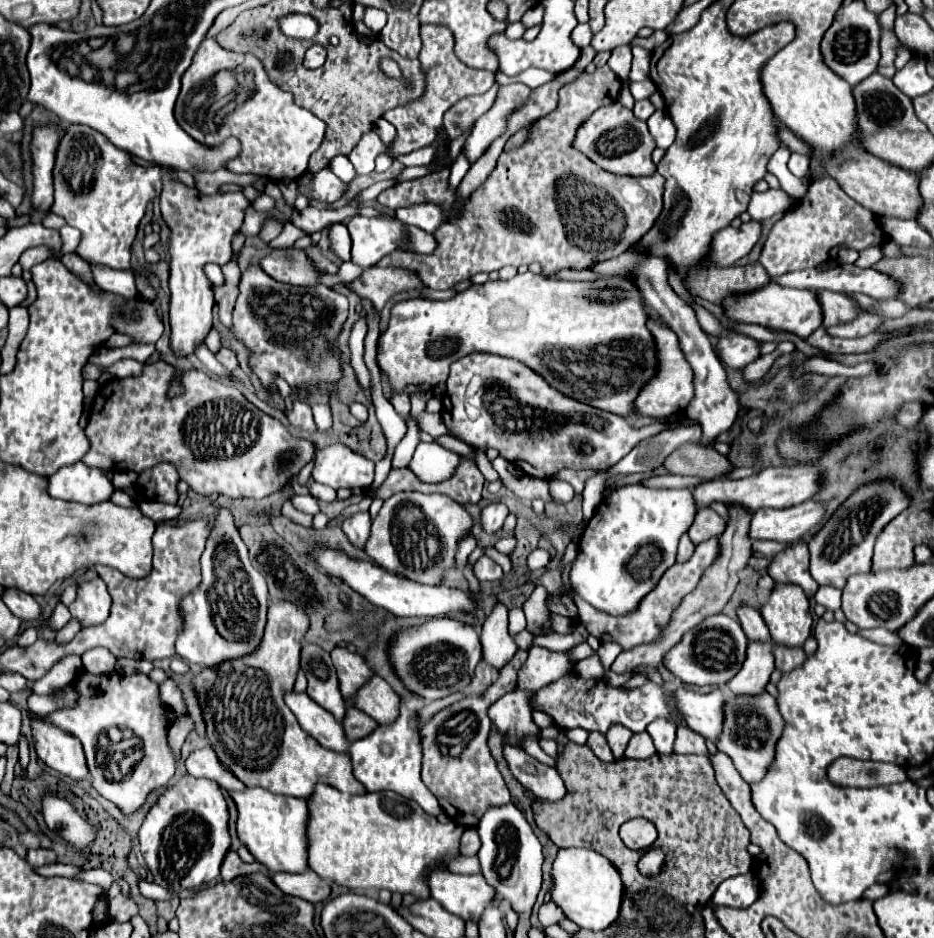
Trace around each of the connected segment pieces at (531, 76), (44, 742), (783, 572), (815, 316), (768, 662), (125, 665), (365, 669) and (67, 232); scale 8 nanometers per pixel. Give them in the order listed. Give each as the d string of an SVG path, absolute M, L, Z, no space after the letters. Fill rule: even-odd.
M529 68L515 77L517 81L529 84L531 88L537 88L541 84L545 84L553 78L553 74L547 74L545 70L537 68Z
M43 718L31 720L31 726L35 736L35 750L49 768L73 780L89 778L87 758L83 754L81 742L75 736L49 726Z
M795 542L791 548L777 554L773 558L767 574L777 584L801 586L807 598L811 598L819 588L819 584L809 574L809 550L807 550L805 542Z
M771 282L765 288L755 290L751 294L725 298L723 308L725 308L725 314L727 314L729 320L771 326L771 328L793 332L793 334L797 334L801 338L807 338L813 330L823 326L823 308L821 308L821 302L819 302L815 292L771 286Z
M749 642L747 662L743 662L743 670L729 682L729 690L735 696L759 696L769 684L773 674L773 644L763 646L761 642Z
M119 658L115 670L119 670L121 674L135 674L135 672L143 672L149 674L153 670L153 662L149 660L131 660L131 658Z
M343 646L333 648L331 660L333 660L333 666L337 668L341 694L347 702L351 702L353 696L359 692L359 688L373 676L373 670L365 664L365 660L359 654L349 652Z
M63 226L61 228L61 238L63 238L63 252L75 252L81 240L81 232L75 230L73 226Z

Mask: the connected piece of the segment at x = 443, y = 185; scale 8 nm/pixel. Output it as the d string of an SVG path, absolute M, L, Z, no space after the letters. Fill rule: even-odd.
M609 66L597 68L593 74L585 72L575 82L563 86L559 90L557 108L551 114L547 114L545 118L539 118L535 122L525 146L511 150L511 152L503 152L499 156L497 168L491 172L487 182L473 192L471 200L465 204L465 214L457 220L449 218L449 208L455 202L455 192L447 190L449 168L427 174L423 178L401 182L395 188L383 190L377 198L383 208L395 210L401 206L435 202L445 208L447 222L435 232L439 248L431 256L397 250L397 252L387 254L379 262L379 266L403 266L403 268L415 270L419 274L419 278L423 278L425 286L429 286L433 290L447 290L447 288L455 288L459 282L469 280L471 276L475 276L479 272L493 272L493 270L501 270L503 266L517 268L517 264L537 262L537 264L541 264L541 272L545 276L555 276L561 270L587 270L587 268L593 268L593 264L597 264L601 260L623 254L623 250L627 250L639 238L643 238L651 230L655 220L659 218L661 206L663 206L661 196L663 196L665 178L661 174L653 174L647 178L635 178L635 176L621 176L621 174L605 172L603 168L599 168L595 162L591 162L585 154L581 154L573 146L579 124L585 118L589 118L597 108L607 106L609 102L615 102L619 98L619 90L621 90L621 80L617 78L617 74ZM559 184L563 184L563 194L565 192L571 194L571 190L577 190L575 194L577 194L579 202L577 202L577 208L567 210L569 222L565 222L559 212L559 204L557 204L557 186ZM575 216L579 216L579 222L573 220Z

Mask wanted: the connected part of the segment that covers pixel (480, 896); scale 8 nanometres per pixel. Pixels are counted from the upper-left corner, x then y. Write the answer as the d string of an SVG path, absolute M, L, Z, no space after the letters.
M437 870L429 878L431 898L435 898L445 910L461 916L465 922L479 922L485 908L497 898L495 888L487 884L481 874L453 874L449 870Z

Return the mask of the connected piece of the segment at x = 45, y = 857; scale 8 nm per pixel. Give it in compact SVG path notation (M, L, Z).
M29 849L26 860L33 868L39 868L41 866L53 864L53 862L57 860L57 854L55 854L52 849Z

